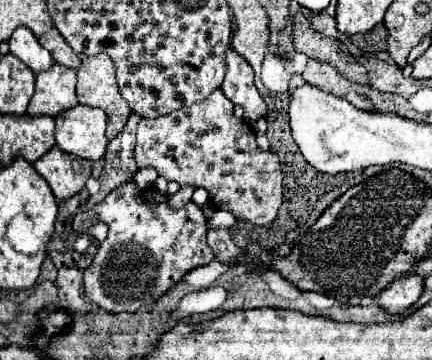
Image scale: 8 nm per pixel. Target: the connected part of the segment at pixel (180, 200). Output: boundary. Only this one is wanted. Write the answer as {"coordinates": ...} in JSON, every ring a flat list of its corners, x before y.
{"coordinates":[[184,185,184,187,180,187,180,191,178,191,176,195,170,195,170,199,168,199,170,207,174,207,174,209,184,207,184,205,192,199,192,193,194,193,192,185]]}

